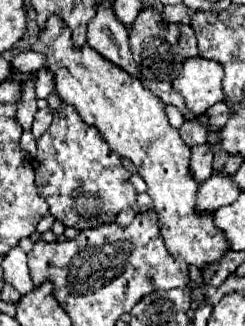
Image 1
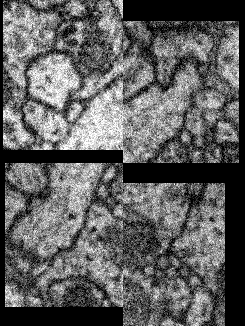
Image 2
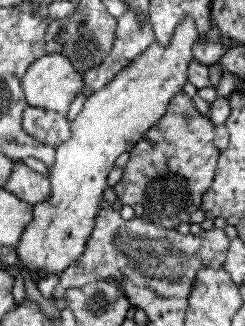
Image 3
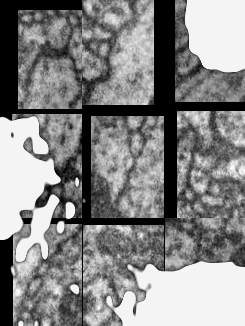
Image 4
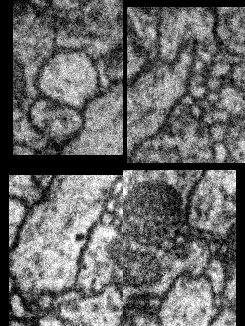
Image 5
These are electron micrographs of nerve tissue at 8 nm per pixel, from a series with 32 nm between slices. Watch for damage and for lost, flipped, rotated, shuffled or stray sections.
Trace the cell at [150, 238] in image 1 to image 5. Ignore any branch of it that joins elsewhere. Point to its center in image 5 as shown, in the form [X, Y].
[126, 268]

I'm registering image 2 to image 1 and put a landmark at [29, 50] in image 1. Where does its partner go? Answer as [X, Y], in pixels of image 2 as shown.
[214, 90]

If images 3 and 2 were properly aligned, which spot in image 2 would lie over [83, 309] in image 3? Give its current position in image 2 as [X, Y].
[65, 302]

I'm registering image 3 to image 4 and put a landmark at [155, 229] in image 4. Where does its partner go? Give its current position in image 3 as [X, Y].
[167, 226]

